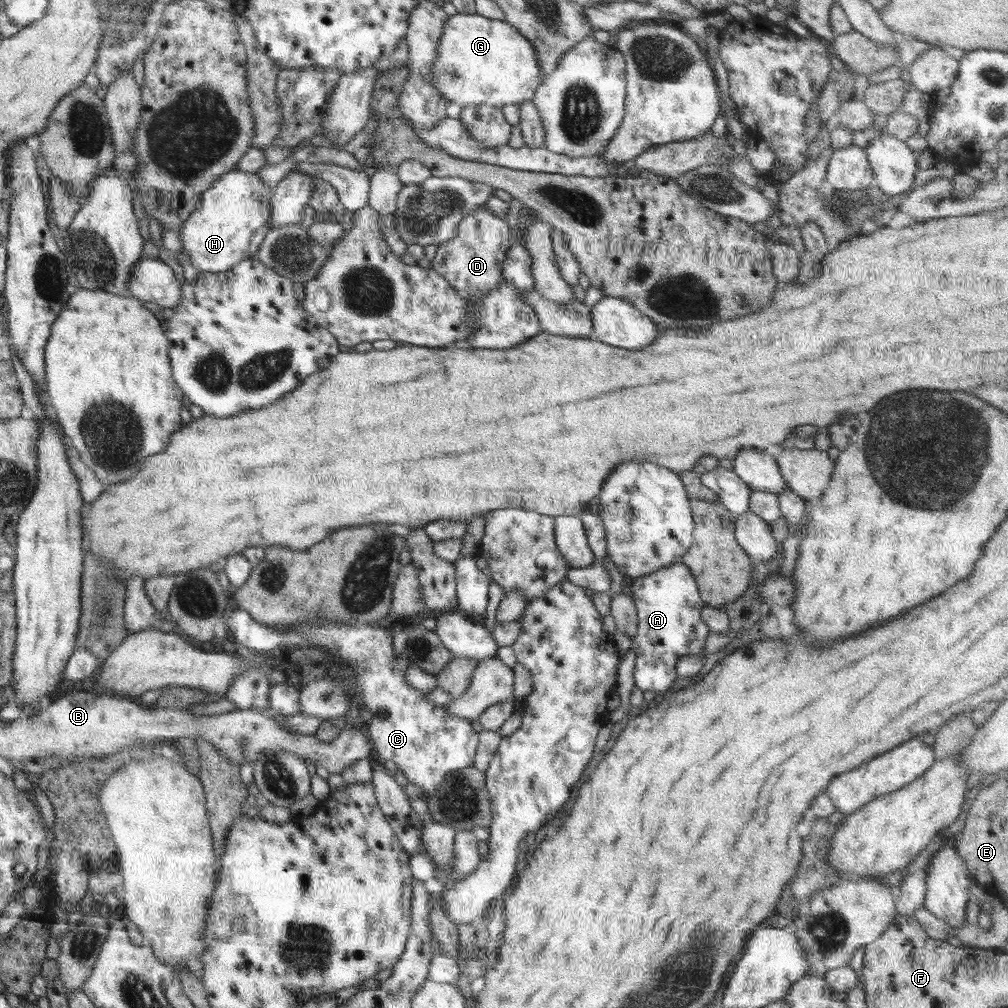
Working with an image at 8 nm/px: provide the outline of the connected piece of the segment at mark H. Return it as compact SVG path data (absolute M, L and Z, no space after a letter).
M232 169L219 176L213 182L212 188L201 194L197 209L180 229L180 238L184 244L183 253L188 256L192 265L198 268L200 273L226 272L242 260L254 258L266 233L270 231L270 226L268 226L271 220L270 197L273 193L274 188L264 185L257 173Z

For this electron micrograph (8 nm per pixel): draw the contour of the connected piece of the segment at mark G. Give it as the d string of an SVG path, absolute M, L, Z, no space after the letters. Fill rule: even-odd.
M476 13L448 16L431 69L428 78L438 94L462 107L520 105L533 99L543 82L533 44L510 24Z

